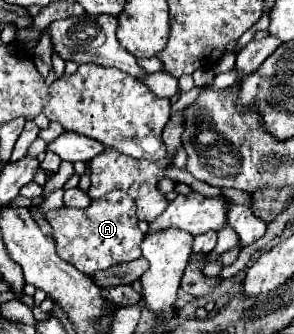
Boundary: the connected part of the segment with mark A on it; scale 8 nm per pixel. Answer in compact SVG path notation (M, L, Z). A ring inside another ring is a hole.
M110 191L108 195L92 201L88 209L62 207L58 211L50 211L46 213L46 219L54 229L58 255L84 275L92 275L116 263L134 261L142 255L140 243L144 241L144 233L138 229L136 205L124 191Z

